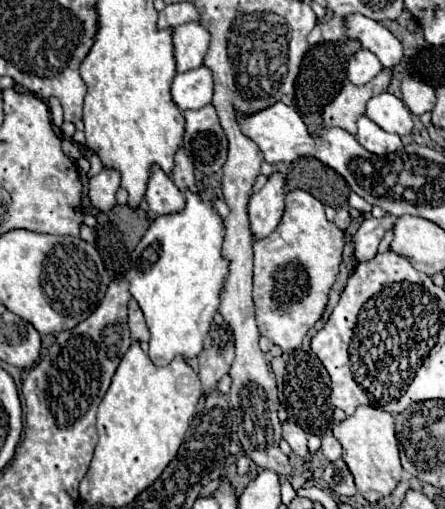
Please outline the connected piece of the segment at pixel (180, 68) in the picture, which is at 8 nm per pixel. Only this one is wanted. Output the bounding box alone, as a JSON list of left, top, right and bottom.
[172,21,210,73]

